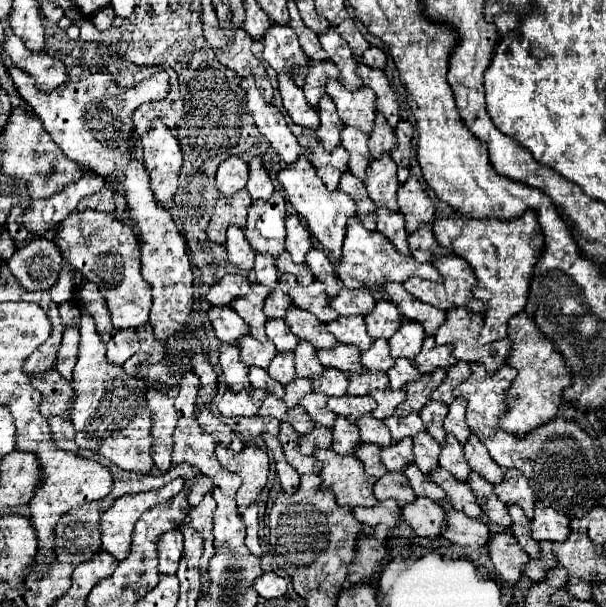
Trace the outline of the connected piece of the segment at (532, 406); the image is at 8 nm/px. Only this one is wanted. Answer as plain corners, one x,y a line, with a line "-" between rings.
525,312
509,320
507,336
511,340
507,364
517,368
517,378
511,382
507,390
507,402
505,402
507,410
503,412
499,426
515,436
523,436
547,424
557,414
561,406
561,390
571,384
571,376
561,354
553,350
553,344
539,332
531,316
527,316

